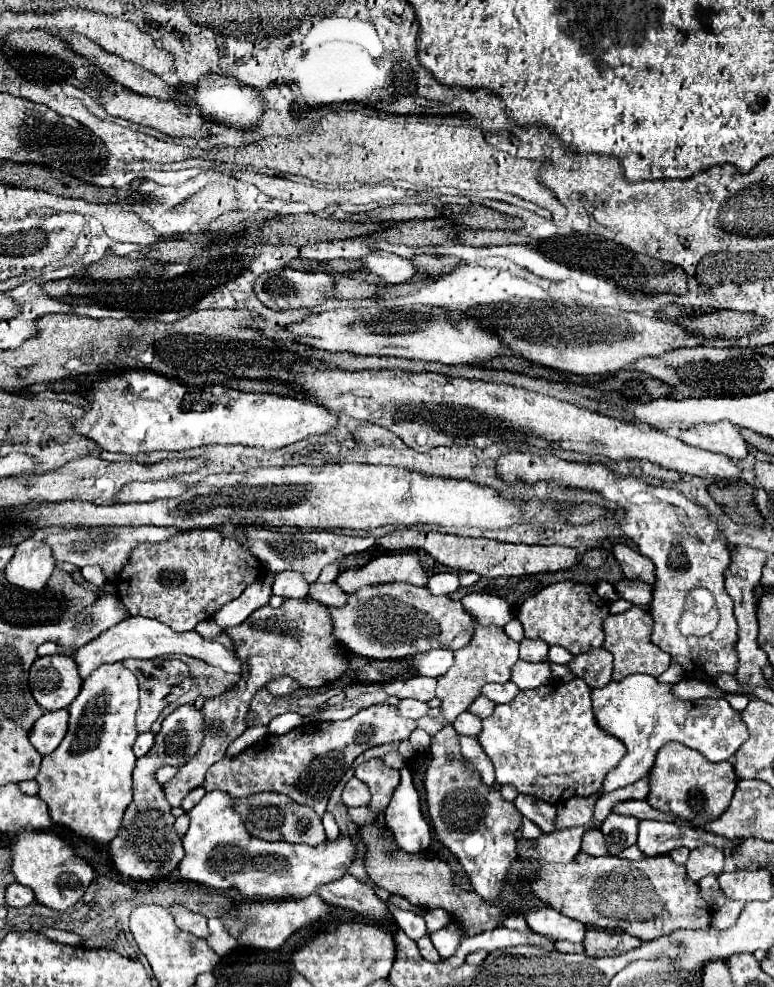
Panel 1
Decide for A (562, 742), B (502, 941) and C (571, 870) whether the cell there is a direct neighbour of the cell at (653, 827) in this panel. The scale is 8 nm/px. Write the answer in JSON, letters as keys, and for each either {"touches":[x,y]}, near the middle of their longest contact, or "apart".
{"A":"apart","B":"apart","C":{"touches":[656,855]}}

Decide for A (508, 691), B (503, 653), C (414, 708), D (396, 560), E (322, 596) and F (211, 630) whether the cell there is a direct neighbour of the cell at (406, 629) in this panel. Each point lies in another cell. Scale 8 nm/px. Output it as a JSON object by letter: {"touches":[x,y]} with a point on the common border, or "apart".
{"A":"apart","B":{"touches":[470,638]},"C":"apart","D":{"touches":[387,582]},"E":{"touches":[339,605]},"F":"apart"}

